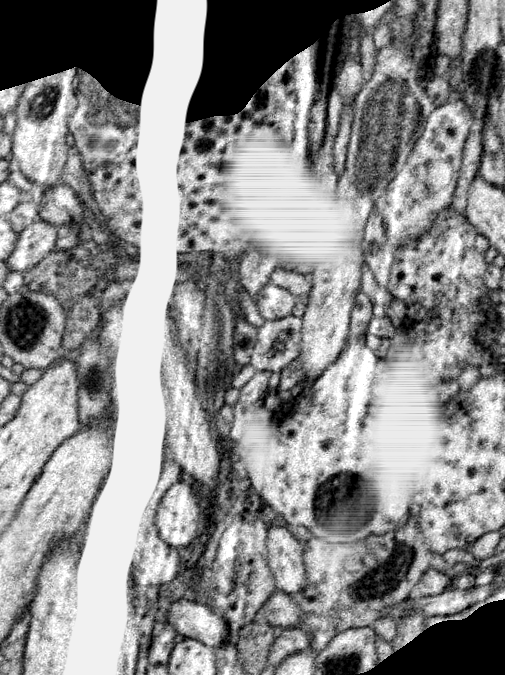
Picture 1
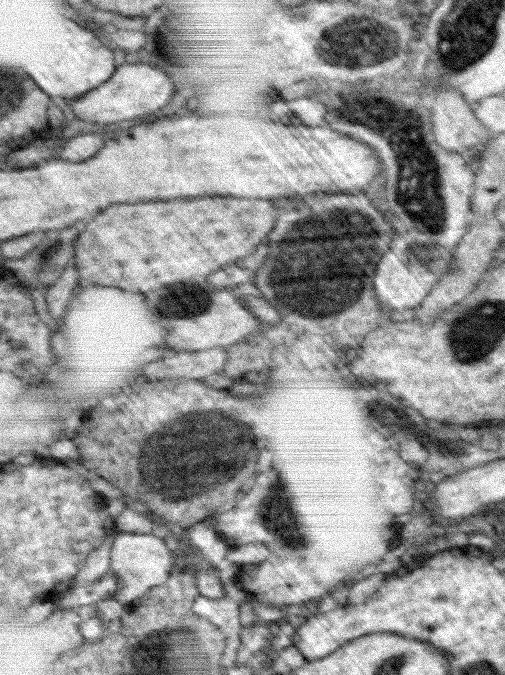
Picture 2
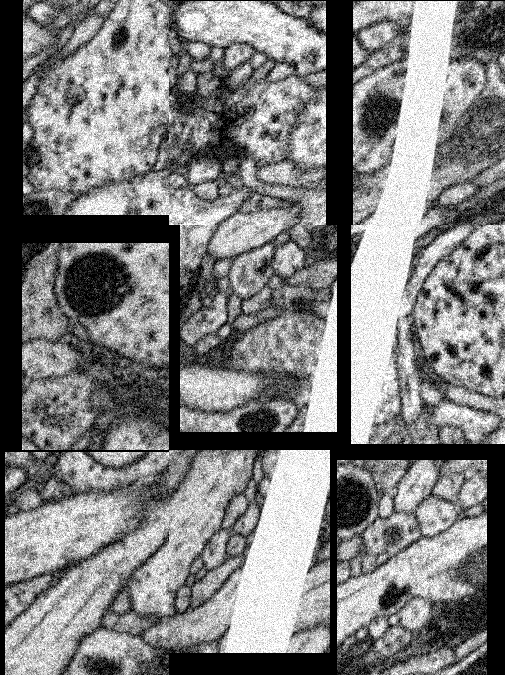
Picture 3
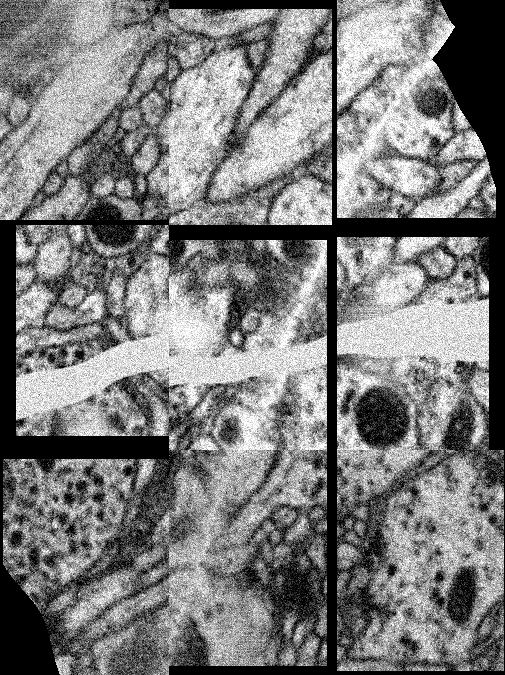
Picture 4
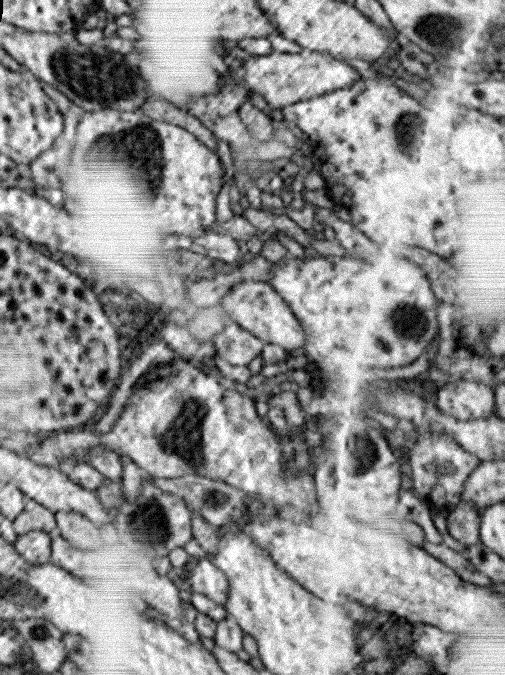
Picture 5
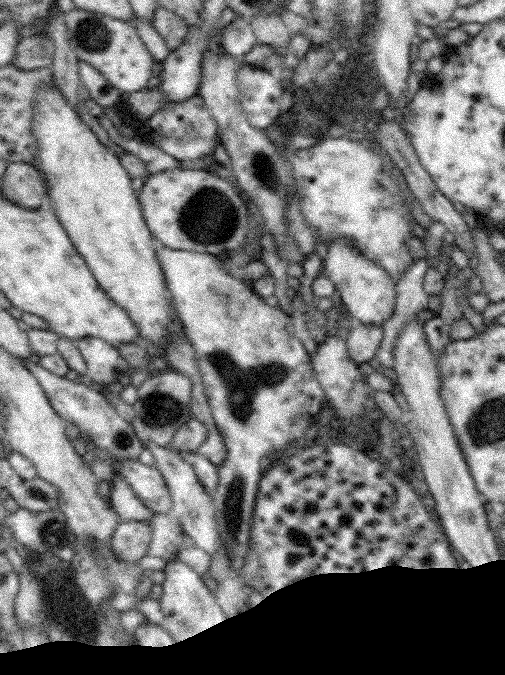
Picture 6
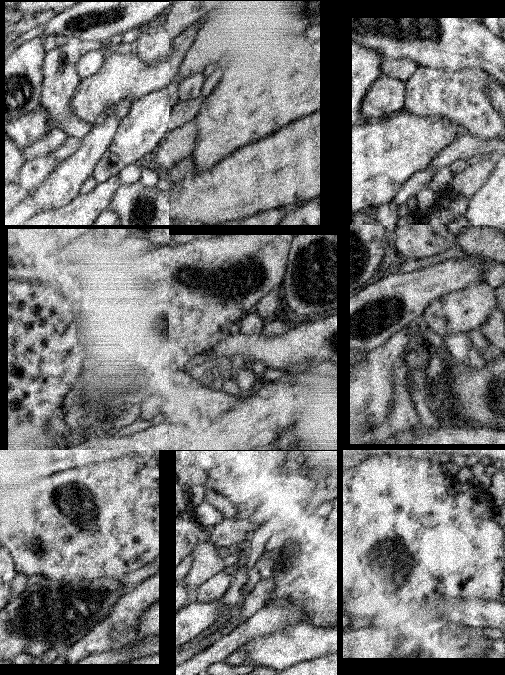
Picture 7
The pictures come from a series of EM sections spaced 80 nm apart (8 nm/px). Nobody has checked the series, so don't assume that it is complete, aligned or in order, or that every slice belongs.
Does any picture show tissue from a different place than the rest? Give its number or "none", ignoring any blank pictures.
2

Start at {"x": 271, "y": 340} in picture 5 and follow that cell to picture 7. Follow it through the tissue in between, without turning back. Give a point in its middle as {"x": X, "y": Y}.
{"x": 260, "y": 418}

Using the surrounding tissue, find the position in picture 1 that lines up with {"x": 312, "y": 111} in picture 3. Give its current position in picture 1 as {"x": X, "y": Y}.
{"x": 432, "y": 227}

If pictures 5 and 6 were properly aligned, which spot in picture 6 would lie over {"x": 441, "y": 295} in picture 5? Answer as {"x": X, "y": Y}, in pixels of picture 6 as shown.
{"x": 362, "y": 123}

